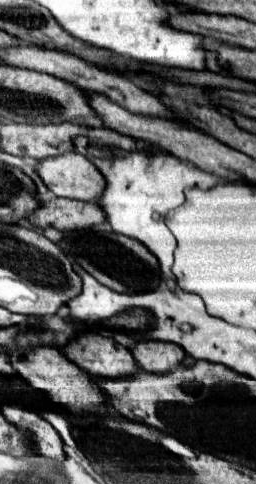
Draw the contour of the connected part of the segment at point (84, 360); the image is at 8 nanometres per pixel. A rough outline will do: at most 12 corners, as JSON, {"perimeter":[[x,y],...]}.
{"perimeter":[[103,334],[63,348],[99,378],[141,370],[129,348]]}

